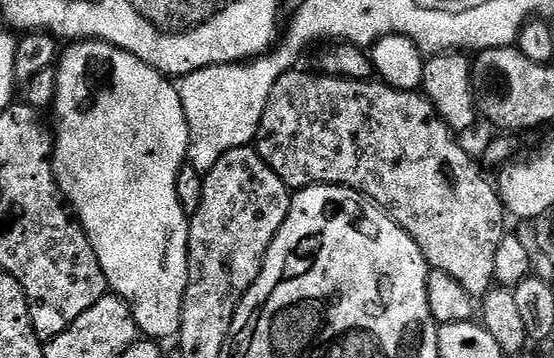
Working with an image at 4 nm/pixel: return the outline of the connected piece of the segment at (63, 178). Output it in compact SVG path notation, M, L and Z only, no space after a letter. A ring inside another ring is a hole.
M79 40L71 43L70 48L61 53L56 64L58 82L52 105L54 124L52 123L52 163L54 165L54 180L58 183L63 197L72 209L77 221L86 231L86 236L92 242L92 250L96 250L96 258L104 270L109 291L122 297L138 323L139 333L155 342L163 342L177 337L180 330L180 318L184 306L184 294L188 286L188 234L190 222L188 213L180 206L180 198L176 198L176 178L183 164L187 163L186 151L190 145L188 122L184 118L184 106L180 102L177 87L162 73L132 54L128 50L118 48L107 40Z

